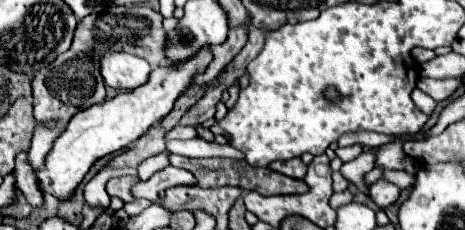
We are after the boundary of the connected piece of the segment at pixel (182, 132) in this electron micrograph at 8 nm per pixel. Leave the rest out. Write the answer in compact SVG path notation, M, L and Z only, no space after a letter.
M175 126L171 132L167 132L167 140L171 140L171 138L185 140L185 138L193 138L193 136L197 136L193 126Z

